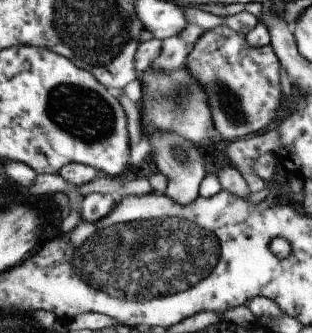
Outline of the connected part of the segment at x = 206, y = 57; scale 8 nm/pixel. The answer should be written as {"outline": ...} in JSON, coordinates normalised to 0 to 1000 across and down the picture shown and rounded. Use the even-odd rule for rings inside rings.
{"outline":[[[724,75],[686,81],[638,111],[603,165],[599,198],[667,285],[712,420],[740,426],[827,399],[891,351],[904,309],[891,168],[869,132],[808,147],[782,99]]]}

